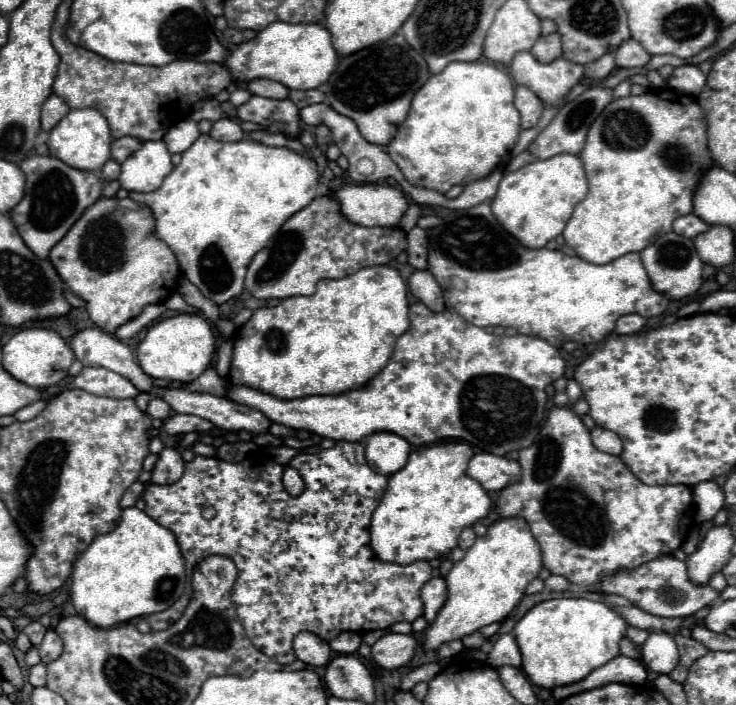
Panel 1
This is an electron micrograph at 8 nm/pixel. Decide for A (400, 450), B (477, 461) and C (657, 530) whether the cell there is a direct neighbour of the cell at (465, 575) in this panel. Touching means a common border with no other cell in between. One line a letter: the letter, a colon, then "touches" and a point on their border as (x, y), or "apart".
A: apart
B: apart
C: touches (531, 533)

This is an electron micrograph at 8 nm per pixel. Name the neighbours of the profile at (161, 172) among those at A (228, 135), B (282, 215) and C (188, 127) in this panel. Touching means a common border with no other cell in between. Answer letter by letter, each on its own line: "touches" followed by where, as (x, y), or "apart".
A: apart
B: touches (154, 189)
C: touches (167, 147)

